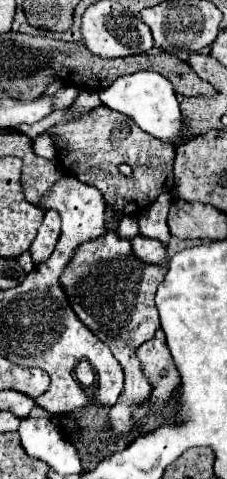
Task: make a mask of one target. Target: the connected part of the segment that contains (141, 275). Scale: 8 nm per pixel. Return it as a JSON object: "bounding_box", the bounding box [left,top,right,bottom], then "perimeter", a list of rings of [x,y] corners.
{"bounding_box":[60,231,168,431],"perimeter":[[[108,231],[106,235],[80,245],[60,275],[60,285],[78,319],[98,339],[110,345],[114,357],[122,365],[124,391],[110,411],[110,425],[116,431],[122,431],[126,425],[130,425],[132,405],[142,401],[142,397],[146,397],[150,391],[150,383],[144,375],[140,359],[136,357],[136,349],[154,337],[154,333],[160,329],[154,295],[166,271],[168,267],[164,265],[150,265],[140,261],[132,251],[130,239],[122,239],[114,231]]]}

